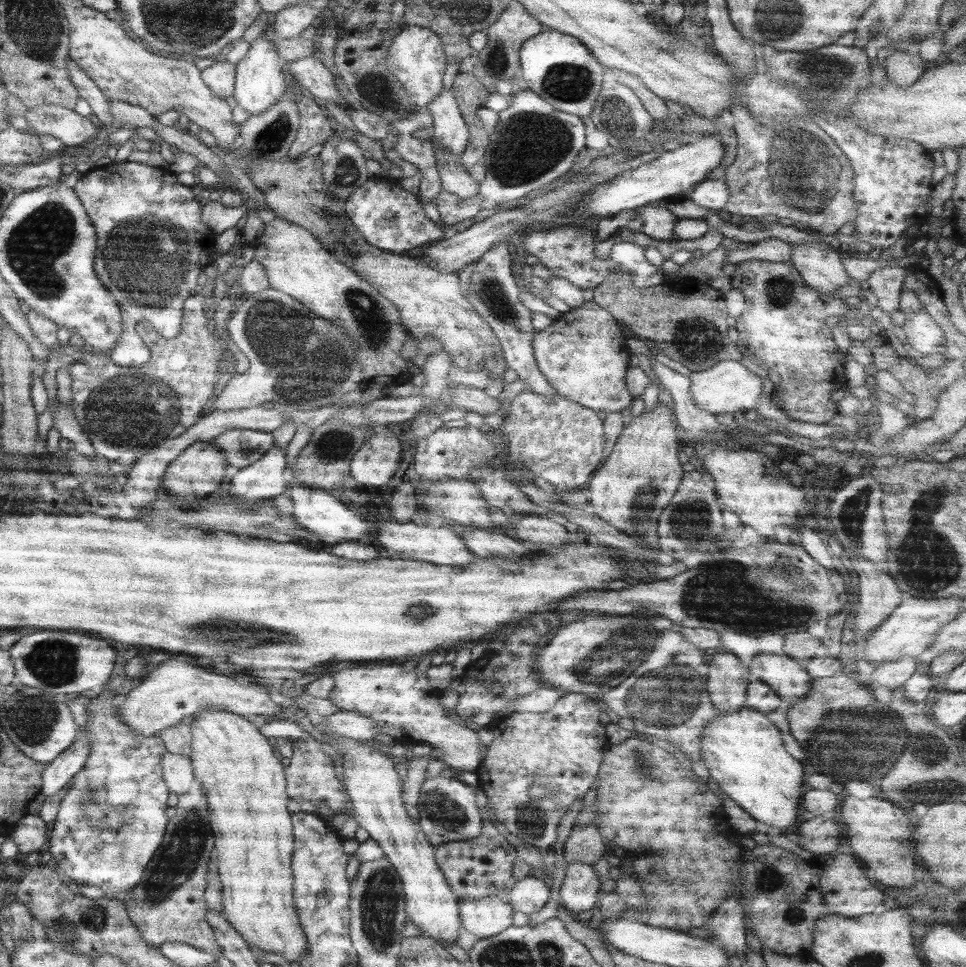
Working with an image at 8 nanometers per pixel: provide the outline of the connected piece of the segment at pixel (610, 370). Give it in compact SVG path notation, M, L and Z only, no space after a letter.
M584 301L582 306L560 314L542 332L535 332L533 356L556 395L597 413L621 412L634 399L625 381L630 358L627 339L622 325L606 309Z

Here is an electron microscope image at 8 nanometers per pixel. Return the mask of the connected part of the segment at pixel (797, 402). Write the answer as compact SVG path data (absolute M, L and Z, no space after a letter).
M750 259L736 265L731 288L744 294L745 309L736 319L739 343L780 376L780 385L774 385L772 400L780 405L786 418L810 424L825 424L834 414L839 414L837 403L832 401L832 392L846 387L845 365L840 362L840 350L833 340L832 330L826 324L828 316L855 312L854 303L838 295L822 294L805 285L800 273L790 260L784 262L759 261Z

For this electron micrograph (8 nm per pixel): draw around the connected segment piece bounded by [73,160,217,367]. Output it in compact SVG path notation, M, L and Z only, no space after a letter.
M112 162L82 174L73 191L80 199L97 234L94 270L102 284L120 305L122 337L110 352L110 359L118 367L142 366L150 359L150 350L135 330L140 320L150 322L162 339L172 339L180 333L183 304L199 291L198 276L215 258L217 235L201 219L203 206L196 201L196 188L178 183L176 175L167 168L144 163Z

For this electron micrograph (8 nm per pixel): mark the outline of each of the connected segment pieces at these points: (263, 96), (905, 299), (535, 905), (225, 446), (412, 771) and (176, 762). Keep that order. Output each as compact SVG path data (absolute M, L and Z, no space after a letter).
M269 29L261 33L259 37L251 42L246 58L235 65L235 87L233 96L237 105L246 110L248 116L262 114L265 110L274 106L285 93L288 75L284 70L284 65L278 62L278 55L273 45L273 38Z
M905 286L899 300L900 310L905 312L905 322L901 327L906 335L906 342L926 356L945 354L946 338L942 330L920 308L918 297Z
M527 877L513 884L507 894L508 902L512 905L513 912L534 914L544 908L550 897L551 890L544 880Z
M233 428L216 435L211 441L226 460L226 476L230 480L236 472L251 466L273 448L272 433Z
M414 757L406 762L408 768L407 777L404 779L402 785L402 802L404 802L404 808L408 812L408 817L412 819L412 822L420 823L420 814L418 814L418 797L420 796L420 787L426 776L426 766L428 761L423 757Z
M167 752L163 754L163 779L172 795L186 794L194 780L189 756Z

